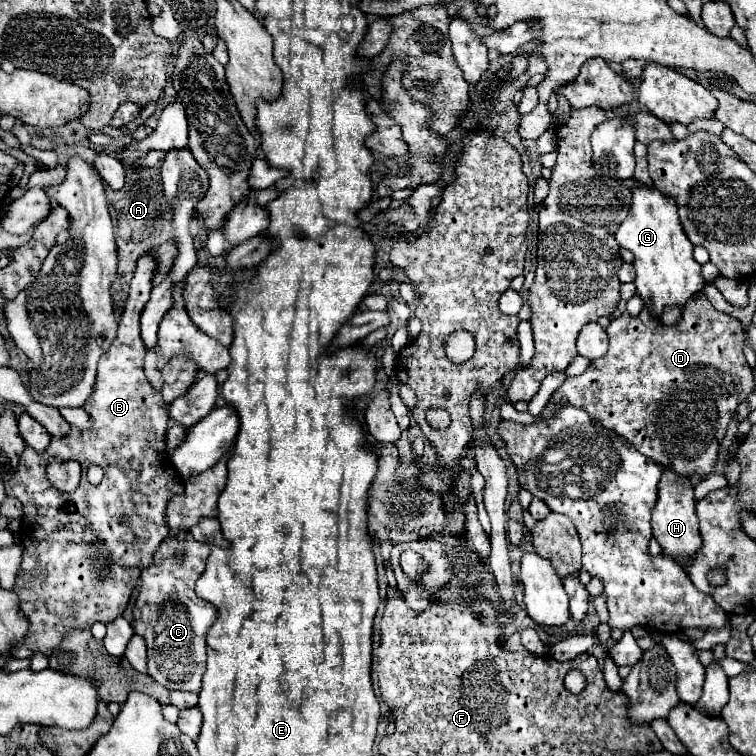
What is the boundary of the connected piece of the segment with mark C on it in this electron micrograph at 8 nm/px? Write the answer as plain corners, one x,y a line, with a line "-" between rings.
173,535
165,539
175,541
163,541
153,553
151,565
141,573
141,591
133,607
133,629
147,643
147,673
167,689
197,693
207,659
205,633
217,617
217,611
195,595
195,581
205,571
209,545
195,539
177,539

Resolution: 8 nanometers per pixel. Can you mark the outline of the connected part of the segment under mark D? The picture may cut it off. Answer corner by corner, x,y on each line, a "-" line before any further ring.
699,295
695,299
691,299
685,307
685,313
683,313
683,321
679,325
673,325
673,327
665,327
665,325
659,325
655,319
651,319
651,315
647,313
647,307
637,315
637,317
631,317
629,313
623,313
619,319
611,321
609,329
607,329
607,335
609,335
609,351
599,357
595,363
591,361
591,365
587,367
587,371
579,377
567,377
565,383
557,389
557,393
551,397
549,405
545,407
545,411
541,413
541,417
549,417
553,413
553,409
561,403
569,403
573,407
581,407
585,409
591,417
595,417
603,427
619,433
621,437
625,437
639,453
643,453
645,457
651,457
653,461
657,461
661,467
665,469
673,469
675,473
679,475
685,475
685,477
691,477
691,475
699,475
699,477
705,477
709,473
713,473
711,469
715,467
717,463
717,451
719,451
719,445
721,445
721,439
725,435
725,429
729,425
729,421
735,417
737,413
737,405
753,393
753,373
751,373
751,367
747,365
745,361
745,355
743,355
743,329
741,329
741,323
725,313
719,313
713,309
713,305
707,301
705,295

